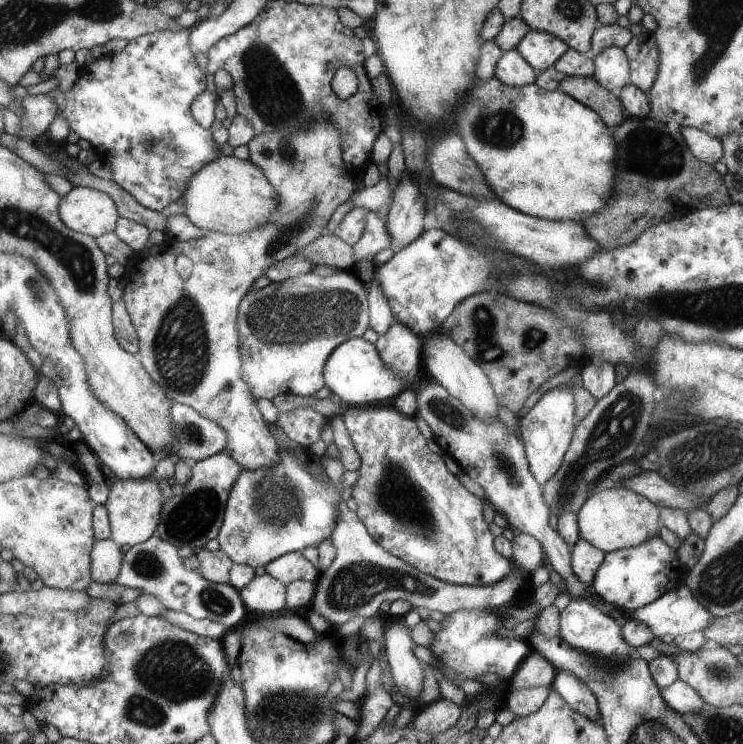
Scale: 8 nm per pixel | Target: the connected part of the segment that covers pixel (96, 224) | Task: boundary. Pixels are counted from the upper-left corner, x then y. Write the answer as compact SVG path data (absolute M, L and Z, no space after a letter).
M73 186L62 197L58 211L66 226L94 238L114 231L120 217L115 200L90 187Z

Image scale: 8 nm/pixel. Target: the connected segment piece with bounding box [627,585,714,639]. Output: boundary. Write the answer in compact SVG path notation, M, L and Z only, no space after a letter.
M684 585L677 589L669 590L653 603L640 607L632 613L628 613L627 616L630 619L636 619L647 624L652 629L654 636L659 639L665 634L676 638L678 635L705 631L711 625L711 620L714 618L713 614L705 606L702 606L694 598L694 594L690 592L690 589Z

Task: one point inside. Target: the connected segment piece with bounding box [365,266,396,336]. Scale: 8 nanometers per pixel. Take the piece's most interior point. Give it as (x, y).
(382, 318)

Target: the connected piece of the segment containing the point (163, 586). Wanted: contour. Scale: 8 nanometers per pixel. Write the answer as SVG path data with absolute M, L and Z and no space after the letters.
M152 535L124 553L122 566L114 583L155 596L168 611L186 613L195 619L208 619L224 625L228 630L240 627L246 618L246 607L239 590L229 582L210 582L200 571L186 568L178 549L162 537Z

